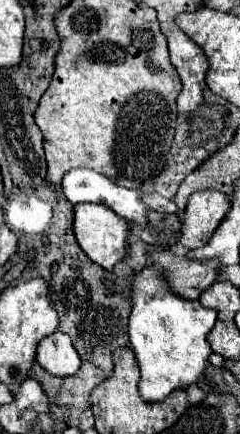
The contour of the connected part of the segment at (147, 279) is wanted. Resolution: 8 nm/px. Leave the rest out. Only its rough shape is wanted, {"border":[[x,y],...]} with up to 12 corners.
{"border":[[159,267],[131,285],[139,393],[197,383],[215,309],[175,297]]}

